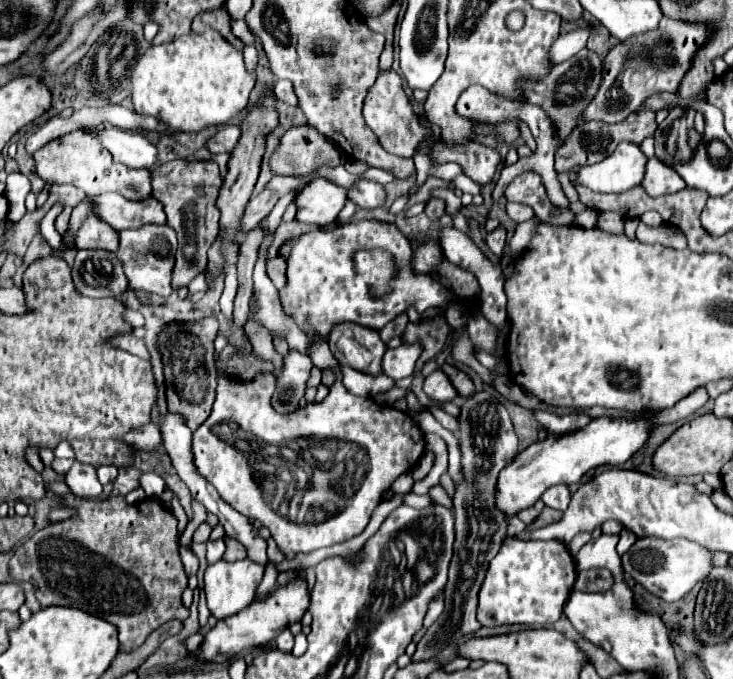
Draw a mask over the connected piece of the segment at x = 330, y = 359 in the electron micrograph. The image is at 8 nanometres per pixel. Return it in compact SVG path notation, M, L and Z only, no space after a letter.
M320 342L316 346L310 348L310 358L314 362L316 368L324 370L324 368L332 368L332 370L338 370L338 360L332 356L330 348L326 342Z

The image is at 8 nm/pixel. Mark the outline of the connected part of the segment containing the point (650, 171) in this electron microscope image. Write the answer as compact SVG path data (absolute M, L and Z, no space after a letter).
M654 156L646 162L646 174L642 178L642 188L650 196L664 196L664 194L680 192L682 188L686 188L686 184L680 180L680 176L670 166L666 166L662 160Z

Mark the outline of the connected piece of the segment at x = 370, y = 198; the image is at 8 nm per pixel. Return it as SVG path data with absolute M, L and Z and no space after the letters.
M360 180L352 190L348 190L348 198L354 200L360 208L380 208L386 202L386 188L372 180Z

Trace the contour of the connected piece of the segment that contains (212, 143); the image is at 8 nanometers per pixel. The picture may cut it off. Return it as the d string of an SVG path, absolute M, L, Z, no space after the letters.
M226 126L216 136L212 136L206 148L214 154L218 152L232 152L240 140L240 126Z

